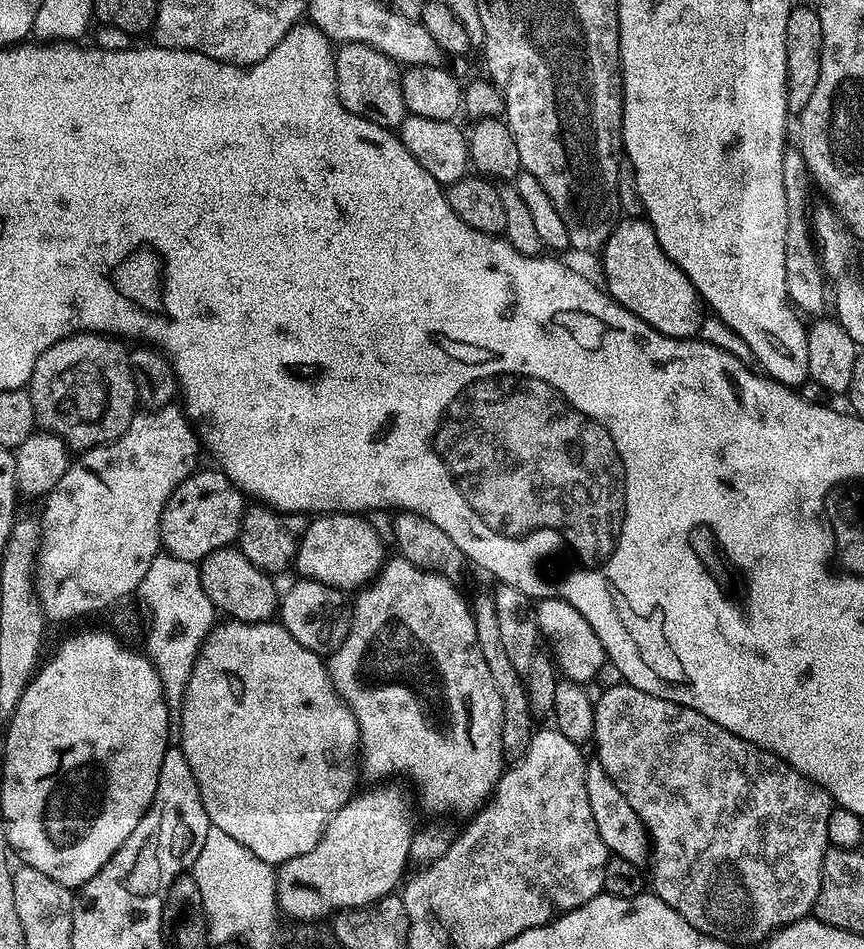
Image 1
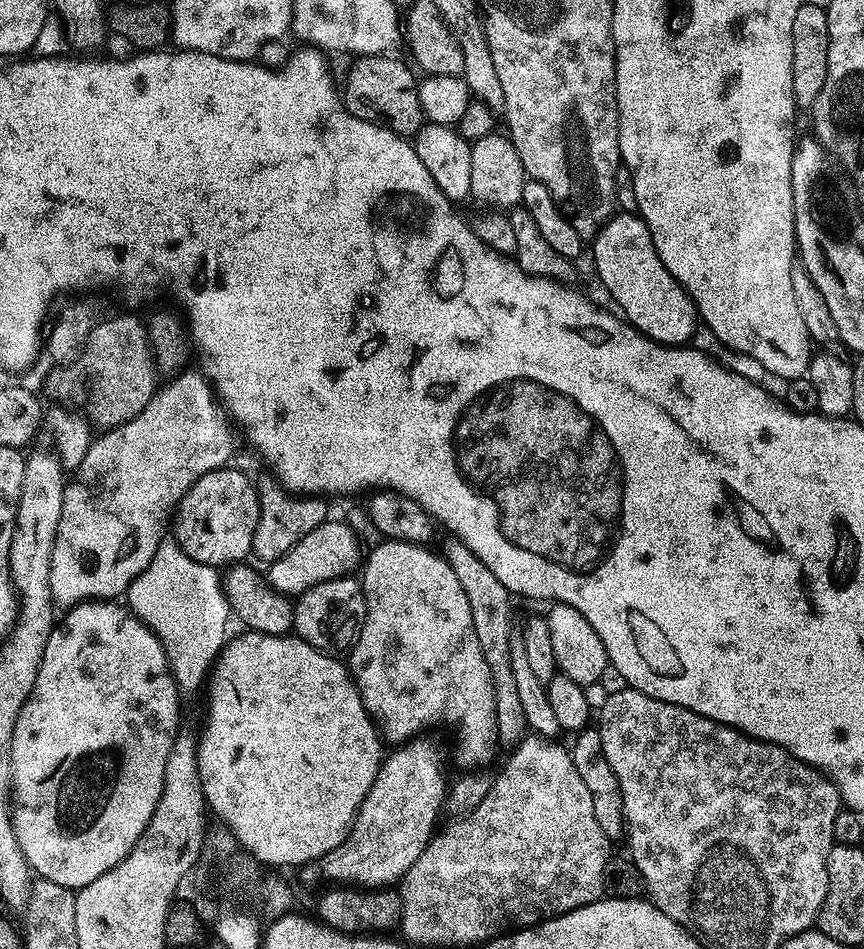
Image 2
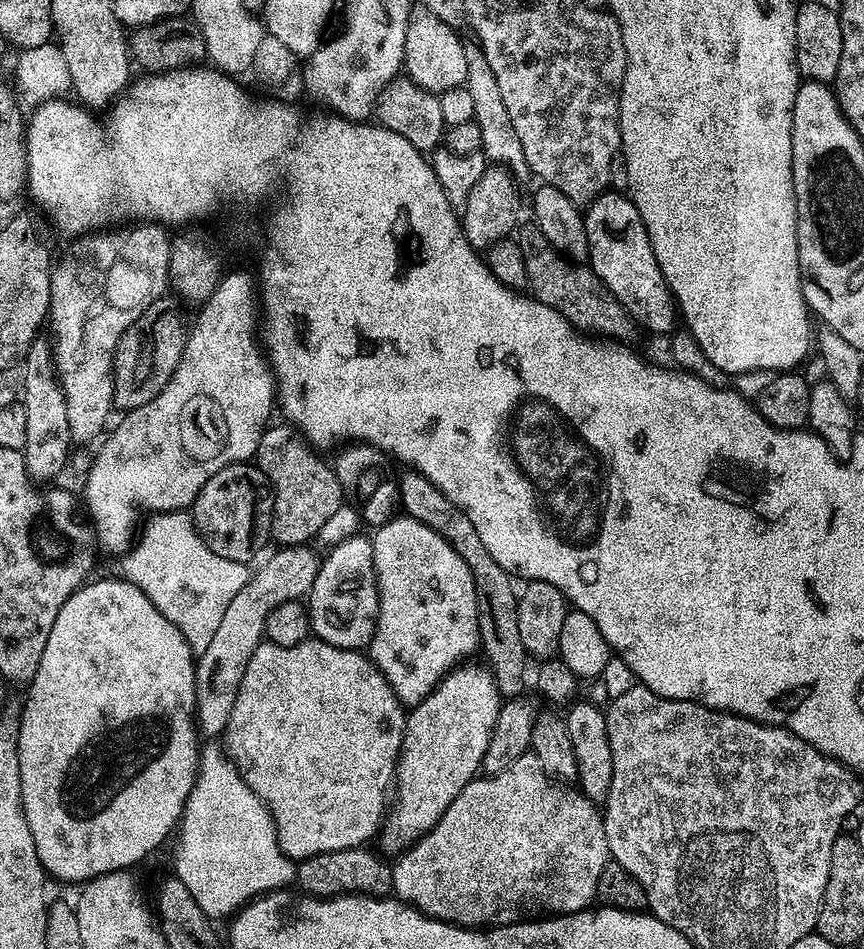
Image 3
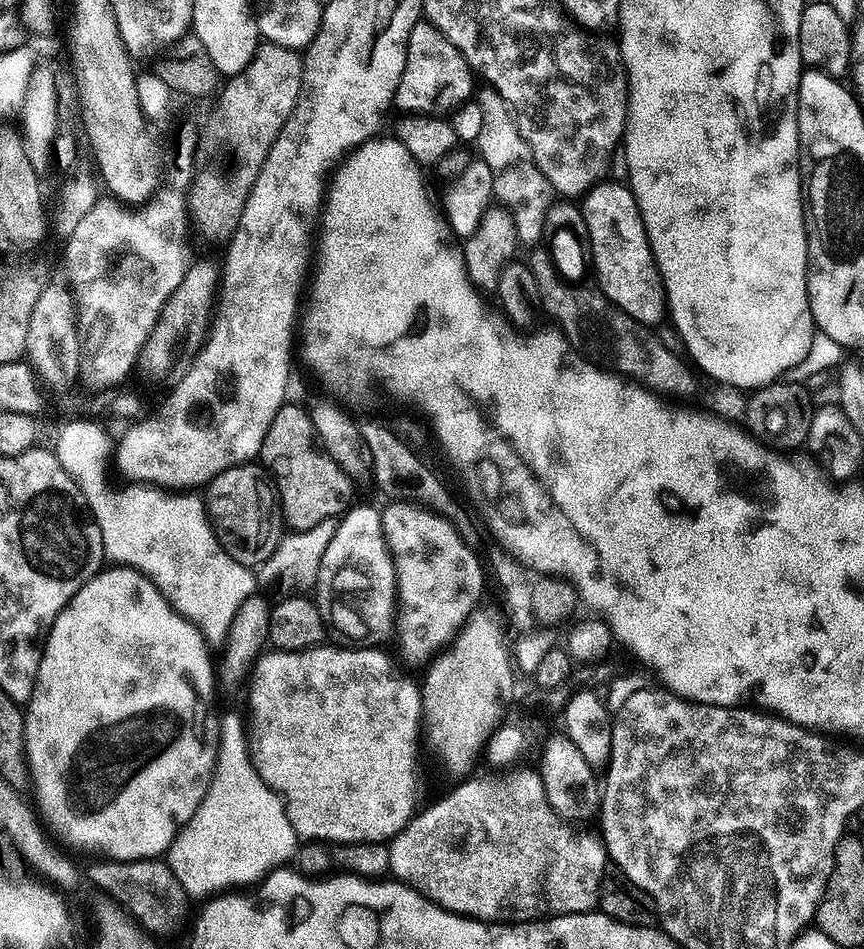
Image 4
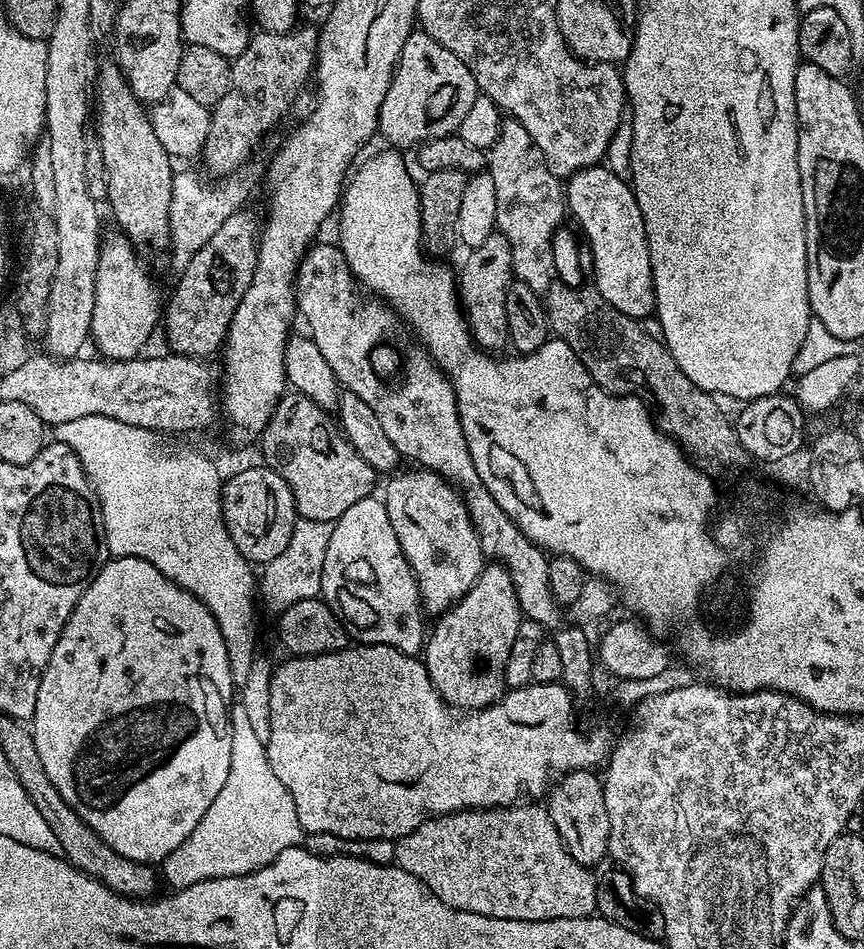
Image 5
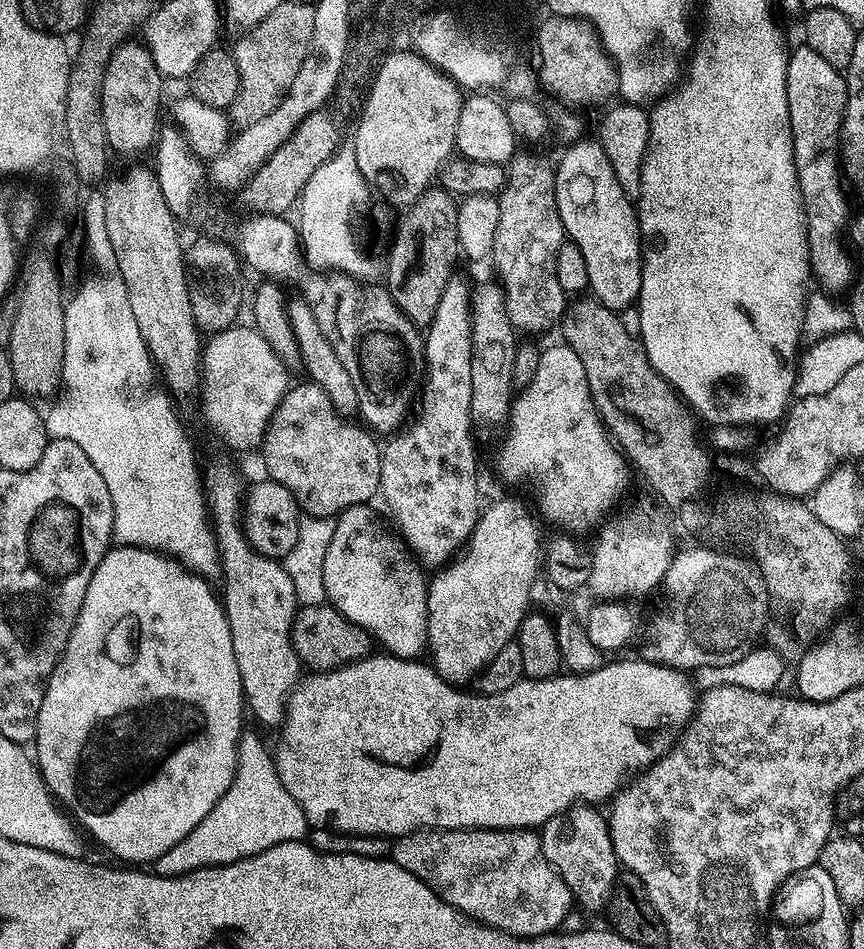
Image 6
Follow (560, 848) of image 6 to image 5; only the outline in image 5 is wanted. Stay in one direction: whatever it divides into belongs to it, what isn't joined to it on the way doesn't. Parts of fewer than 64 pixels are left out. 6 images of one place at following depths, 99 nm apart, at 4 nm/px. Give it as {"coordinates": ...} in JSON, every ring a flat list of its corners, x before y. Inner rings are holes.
{"coordinates":[[592,770,565,772,551,785,546,796,548,817,558,830,560,841,570,854,570,858,585,866,596,866,603,856,609,855,610,814,606,814,604,785,601,777,595,776,596,774]]}

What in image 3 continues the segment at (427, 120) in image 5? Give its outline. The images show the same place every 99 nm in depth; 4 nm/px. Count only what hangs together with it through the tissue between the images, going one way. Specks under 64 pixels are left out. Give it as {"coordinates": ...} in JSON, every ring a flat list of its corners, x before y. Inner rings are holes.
{"coordinates":[[426,6,413,7,408,19,402,65,407,79,437,94,461,87,466,78,465,41,460,40,459,34,442,17,440,12,431,12]]}

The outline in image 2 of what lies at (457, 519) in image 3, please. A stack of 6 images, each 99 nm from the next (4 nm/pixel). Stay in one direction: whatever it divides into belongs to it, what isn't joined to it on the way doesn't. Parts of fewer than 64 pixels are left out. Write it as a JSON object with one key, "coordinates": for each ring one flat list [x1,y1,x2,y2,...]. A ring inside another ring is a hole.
{"coordinates":[[451,534,445,535,445,537,445,540,438,545,438,551,454,570,458,582,462,582,462,590,466,590,466,598,470,602,470,610,474,618,474,634,478,634,478,646,482,646,482,658,486,658,486,666,490,666,490,678,494,682,496,739,501,745,515,746,524,739,529,727,526,722,526,714,522,711,518,685,514,682,514,666,512,665,512,641,514,639,514,628,512,632,513,593,509,592,506,586,502,586,502,582,498,582,498,578,491,572,490,566,486,566,486,562,482,562,482,558,478,558,478,554,474,554,474,550,470,550,470,546,466,546,466,542,462,542,458,537]]}

